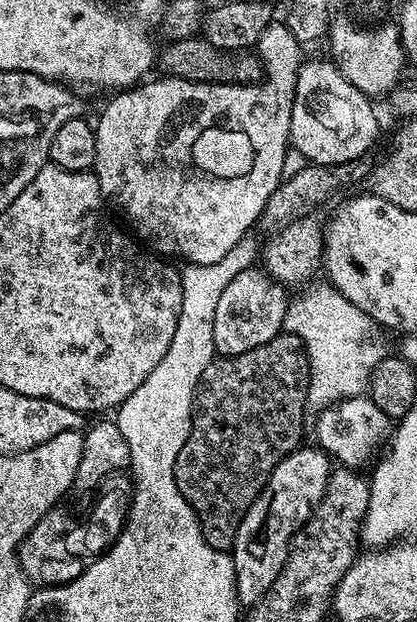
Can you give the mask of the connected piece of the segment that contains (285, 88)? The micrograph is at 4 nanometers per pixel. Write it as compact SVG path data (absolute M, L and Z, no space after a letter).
M279 20L272 21L265 28L261 43L261 61L265 75L262 82L250 86L236 86L226 82L190 82L184 78L172 78L170 76L159 76L156 82L144 81L134 88L128 88L116 93L115 98L103 110L99 122L95 126L95 139L97 140L97 156L93 173L99 181L99 187L104 199L112 207L123 210L127 222L132 226L134 237L140 243L146 244L156 255L171 256L176 254L187 264L213 264L237 244L237 240L248 237L253 227L258 223L261 212L267 206L269 196L278 188L283 181L283 161L289 149L291 141L291 108L293 96L295 95L296 76L299 74L301 57L299 58L301 43L290 32L288 27Z

